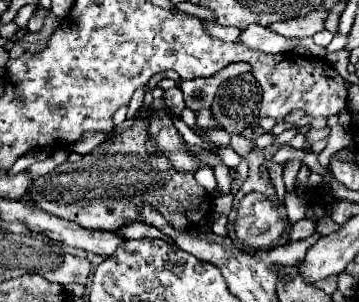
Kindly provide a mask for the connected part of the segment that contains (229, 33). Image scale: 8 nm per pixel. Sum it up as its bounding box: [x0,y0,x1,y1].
[204,22,240,42]

